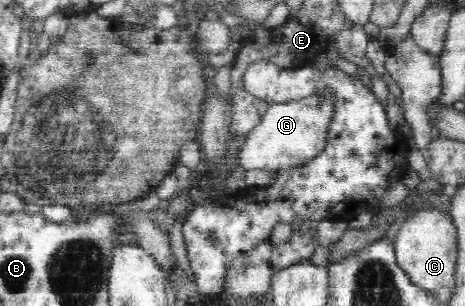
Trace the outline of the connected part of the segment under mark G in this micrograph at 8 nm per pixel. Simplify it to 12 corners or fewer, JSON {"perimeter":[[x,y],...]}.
{"perimeter":[[330,92],[269,104],[245,170],[302,168],[326,147]]}

